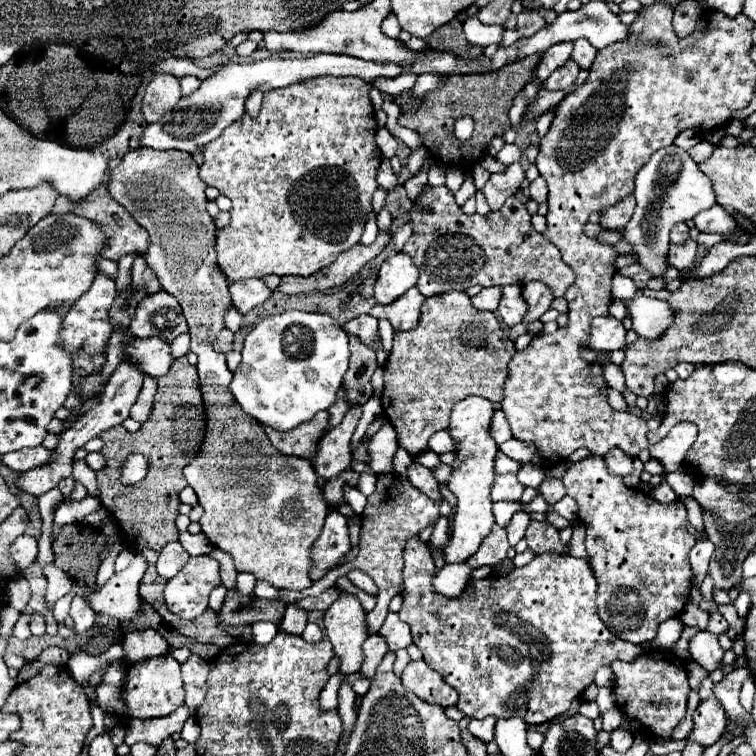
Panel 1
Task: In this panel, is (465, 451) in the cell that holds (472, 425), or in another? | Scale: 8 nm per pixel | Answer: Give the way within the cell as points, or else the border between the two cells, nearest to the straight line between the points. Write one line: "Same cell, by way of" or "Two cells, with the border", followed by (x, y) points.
Same cell, by way of (469, 438)

